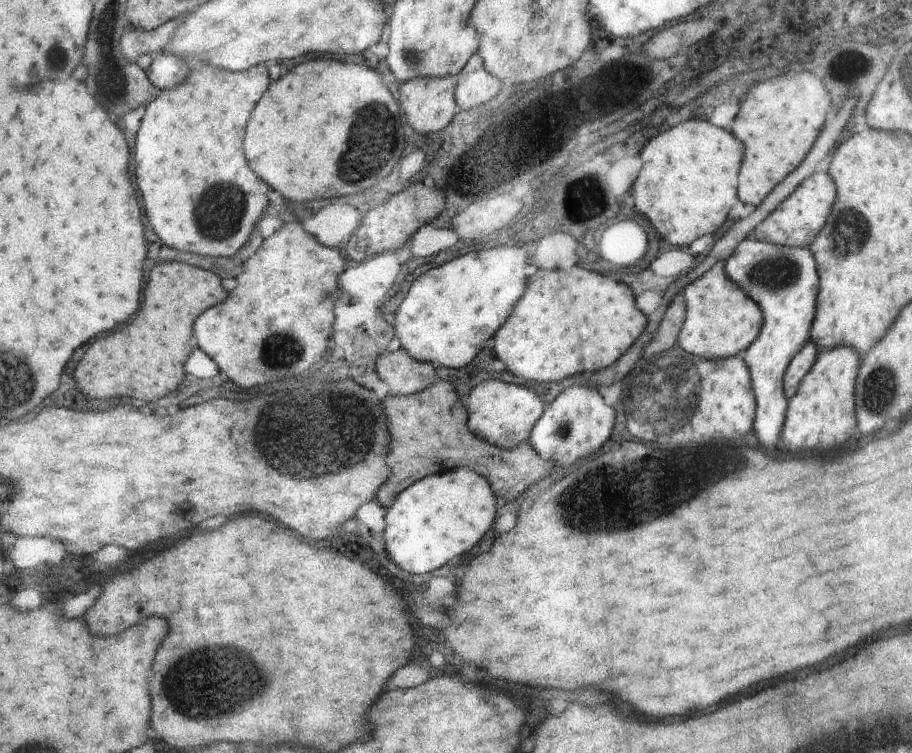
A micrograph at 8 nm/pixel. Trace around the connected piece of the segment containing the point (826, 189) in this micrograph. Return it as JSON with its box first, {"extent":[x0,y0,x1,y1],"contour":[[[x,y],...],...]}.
{"extent":[752,172,836,247],"contour":[[[815,172],[804,183],[796,188],[776,210],[770,212],[754,231],[752,238],[760,242],[778,244],[784,247],[808,247],[818,236],[824,220],[828,219],[836,198],[836,185],[826,172]]]}

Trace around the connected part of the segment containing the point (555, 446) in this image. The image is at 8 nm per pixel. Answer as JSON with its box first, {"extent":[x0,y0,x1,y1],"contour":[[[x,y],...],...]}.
{"extent":[528,385,616,466],"contour":[[[573,385],[560,392],[530,430],[528,443],[550,464],[570,466],[607,443],[612,434],[616,412],[607,406],[598,388]]]}

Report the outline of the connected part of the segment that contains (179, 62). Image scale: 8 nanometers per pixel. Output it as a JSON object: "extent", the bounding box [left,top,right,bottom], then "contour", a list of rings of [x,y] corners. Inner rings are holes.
{"extent":[147,51,190,90],"contour":[[[165,51],[153,58],[147,77],[154,86],[162,90],[176,86],[189,72],[190,68],[184,59]]]}

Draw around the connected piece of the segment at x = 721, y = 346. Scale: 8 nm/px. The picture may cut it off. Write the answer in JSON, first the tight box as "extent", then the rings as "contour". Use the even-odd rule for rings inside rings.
{"extent":[677,263,763,360],"contour":[[[724,263],[694,280],[682,290],[686,306],[685,322],[677,346],[699,358],[717,360],[742,354],[760,334],[763,318],[760,308],[724,274]]]}

